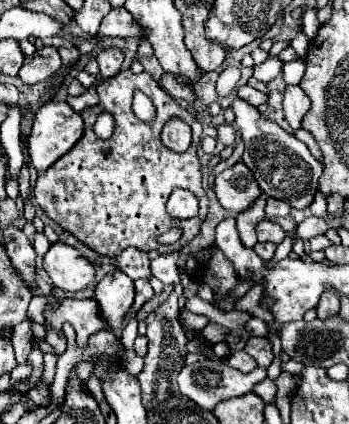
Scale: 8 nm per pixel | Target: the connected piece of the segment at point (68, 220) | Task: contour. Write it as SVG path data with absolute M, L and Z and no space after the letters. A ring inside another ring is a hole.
M122 70L110 80L100 80L96 84L96 92L100 104L82 110L82 138L68 154L64 154L54 166L50 166L44 174L38 176L34 186L34 198L38 206L64 230L68 230L86 246L108 258L116 258L122 250L130 246L142 252L158 250L160 254L180 250L200 232L200 226L208 214L208 196L202 188L202 170L196 154L202 124L188 110L184 110L168 92L164 92L148 72L134 74L132 70ZM136 90L148 94L154 102L156 118L152 122L142 122L132 112L132 98ZM102 112L112 112L114 116L114 132L108 140L100 140L94 134L94 122ZM172 118L188 120L192 128L192 144L184 154L172 152L160 140L164 124ZM174 188L190 190L198 198L200 216L178 220L166 212L166 202ZM174 226L184 228L182 240L172 246L160 244L158 236Z

